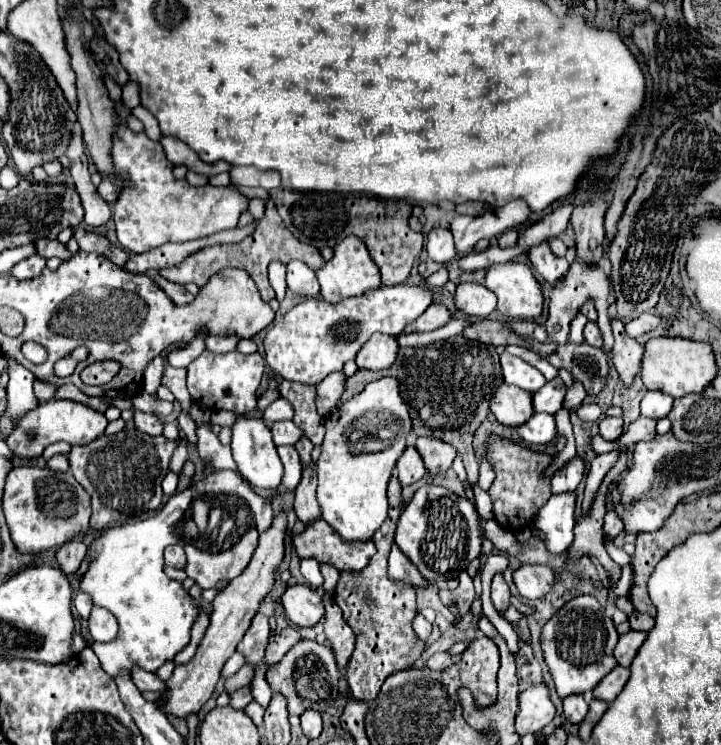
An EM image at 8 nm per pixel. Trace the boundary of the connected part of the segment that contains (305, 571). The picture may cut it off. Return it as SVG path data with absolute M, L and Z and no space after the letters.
M303 559L300 563L300 571L310 586L314 588L323 586L324 578L320 573L320 563L315 559Z

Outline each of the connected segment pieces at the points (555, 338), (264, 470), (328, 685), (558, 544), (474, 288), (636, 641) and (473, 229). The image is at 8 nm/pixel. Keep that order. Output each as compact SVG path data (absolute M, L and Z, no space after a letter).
M574 261L572 267L570 267L570 271L566 273L566 279L564 279L560 285L556 285L556 289L550 291L549 317L548 321L546 321L548 337L550 337L552 343L558 343L558 345L564 345L564 343L567 343L570 332L570 323L588 297L594 297L594 301L596 301L598 313L597 325L603 334L602 348L604 353L608 355L614 344L610 325L610 281L608 281L608 277L604 275L604 271L602 271L600 267L584 267L582 263Z
M240 417L234 425L232 425L232 453L234 453L234 461L240 469L240 473L244 475L244 479L254 485L254 487L280 487L282 483L282 461L276 453L276 445L272 443L272 435L270 429L266 427L266 423L262 419L244 419Z
M300 639L280 663L268 667L268 685L274 693L282 693L288 701L290 715L302 715L306 709L314 709L324 713L340 695L340 673L336 667L336 659L330 647L320 645L310 639Z
M576 493L552 495L552 497L548 499L548 503L538 509L538 513L536 513L534 521L532 521L532 527L538 529L538 531L542 531L542 533L546 535L544 547L546 547L546 551L548 551L550 555L554 555L554 557L556 557L556 555L562 555L562 553L570 547L570 543L572 543L572 539L574 539L574 533L572 533L574 521L576 521L574 515L576 515Z
M460 283L454 301L462 313L474 317L486 317L496 309L496 295L482 283Z
M628 631L628 633L620 635L620 641L618 641L616 649L614 649L614 657L616 657L618 665L630 667L634 655L638 653L638 649L642 647L644 641L646 641L644 631Z
M522 199L506 203L500 209L488 209L478 217L456 215L450 231L454 235L456 253L466 255L480 239L498 237L508 229L522 229L530 221L530 209Z

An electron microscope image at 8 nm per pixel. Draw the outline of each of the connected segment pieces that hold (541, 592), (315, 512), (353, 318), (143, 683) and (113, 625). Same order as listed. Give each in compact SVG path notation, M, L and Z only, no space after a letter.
M526 565L514 571L514 583L524 599L542 599L554 587L556 573L548 565Z
M304 469L302 481L296 489L296 501L294 501L296 517L308 525L320 517L320 505L316 499L316 471Z
M404 283L396 287L382 285L364 295L342 299L340 303L328 303L318 297L306 299L268 329L264 339L266 363L270 369L278 371L282 379L318 385L326 375L342 371L342 365L356 357L356 351L372 333L400 335L408 323L426 311L430 303L430 291Z
M136 667L136 671L134 671L134 685L136 685L138 689L142 689L142 691L158 691L160 695L166 691L166 683L164 683L158 675L154 675L154 673L144 673L144 671L138 669L138 667Z
M94 607L90 613L90 635L94 641L112 641L116 639L118 633L118 623L114 619L114 615L106 609L98 609Z

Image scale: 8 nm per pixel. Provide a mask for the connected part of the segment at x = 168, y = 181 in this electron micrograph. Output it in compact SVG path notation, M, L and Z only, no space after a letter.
M122 121L114 127L112 137L114 143L110 155L116 169L116 179L128 183L114 205L116 237L122 248L140 255L164 243L194 241L238 225L240 213L248 207L248 199L240 195L234 185L192 187L186 179L174 181L174 167L168 163L160 143L148 139L144 131L134 133Z

